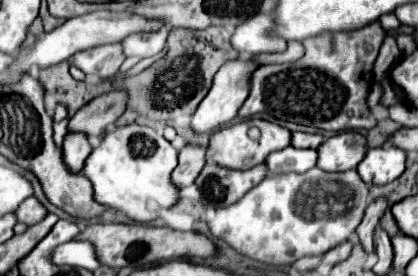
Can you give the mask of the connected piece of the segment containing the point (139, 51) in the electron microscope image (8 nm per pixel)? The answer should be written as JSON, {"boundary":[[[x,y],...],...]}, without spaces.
{"boundary":[[[162,26],[160,30],[150,32],[150,34],[132,34],[124,38],[120,44],[122,44],[124,56],[146,58],[146,56],[158,54],[166,46],[166,36],[168,36],[168,28]]]}

